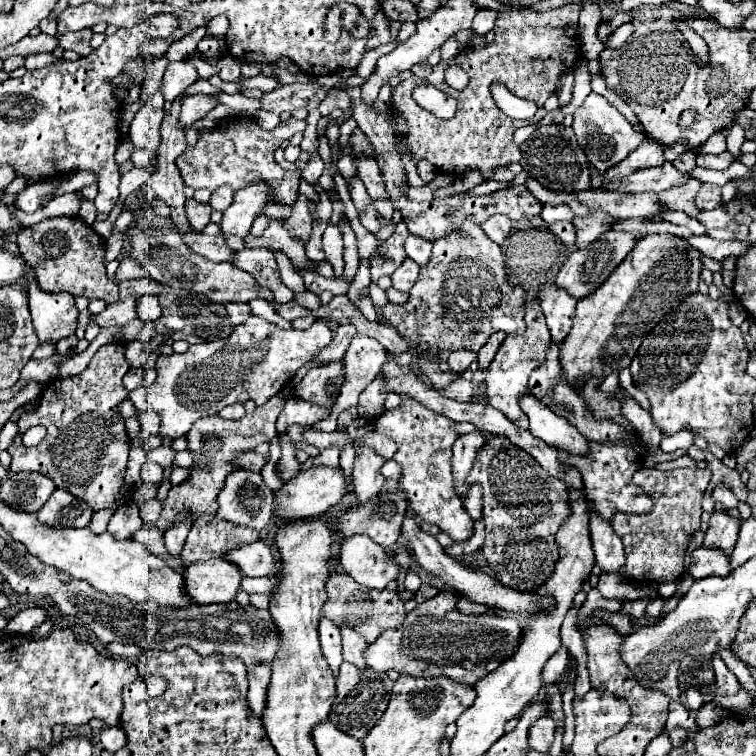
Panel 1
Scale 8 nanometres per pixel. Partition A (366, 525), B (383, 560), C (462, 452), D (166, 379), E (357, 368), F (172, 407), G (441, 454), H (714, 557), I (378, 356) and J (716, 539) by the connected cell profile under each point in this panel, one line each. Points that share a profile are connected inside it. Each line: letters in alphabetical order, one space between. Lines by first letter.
A
B
C
D F
E I
G
H
J

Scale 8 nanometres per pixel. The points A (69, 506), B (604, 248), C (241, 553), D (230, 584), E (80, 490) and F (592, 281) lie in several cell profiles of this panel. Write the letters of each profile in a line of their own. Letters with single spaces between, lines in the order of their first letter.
A
B F
C
D
E

